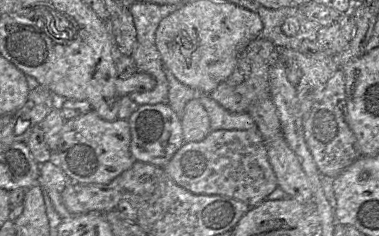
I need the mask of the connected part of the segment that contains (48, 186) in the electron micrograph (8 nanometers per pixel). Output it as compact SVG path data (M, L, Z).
M55 161L40 164L39 182L42 190L48 194L55 211L63 220L78 216L68 212L61 198L64 188L74 182L70 180Z

